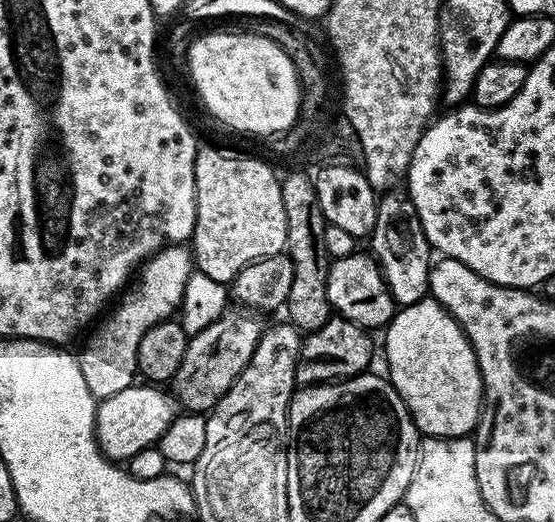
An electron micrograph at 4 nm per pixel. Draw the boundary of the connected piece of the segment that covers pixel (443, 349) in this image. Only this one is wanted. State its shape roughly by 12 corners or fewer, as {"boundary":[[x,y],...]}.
{"boundary":[[428,295],[386,326],[386,372],[420,434],[468,436],[483,380]]}

